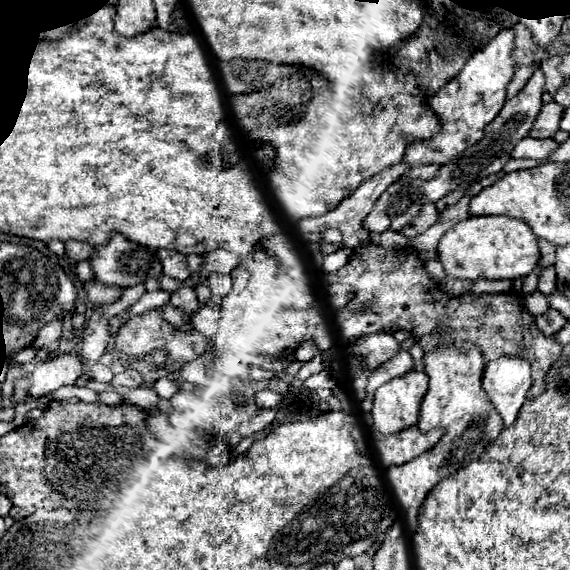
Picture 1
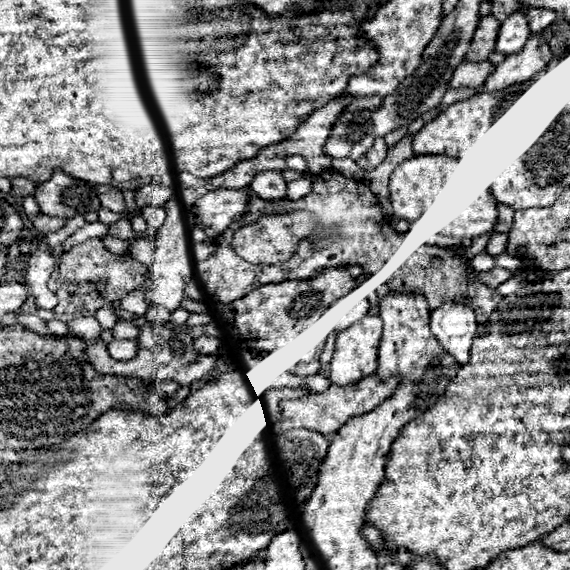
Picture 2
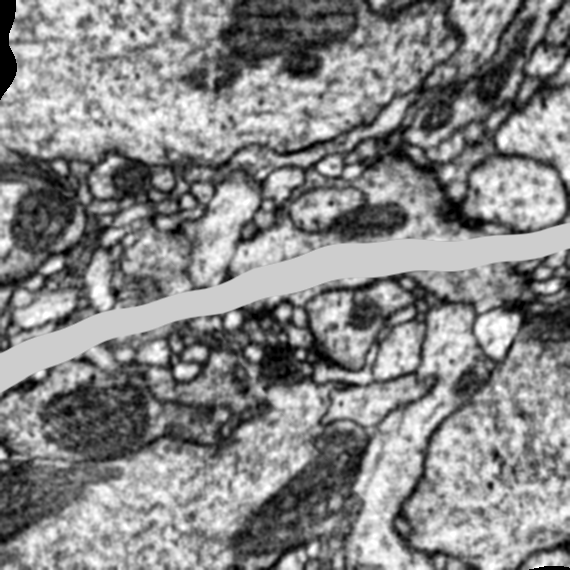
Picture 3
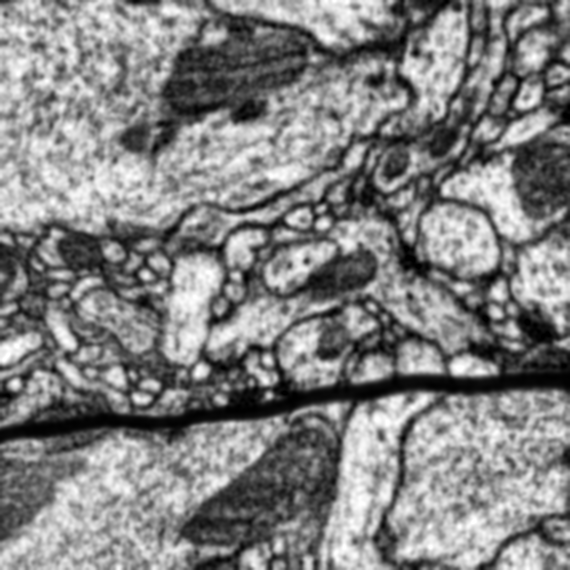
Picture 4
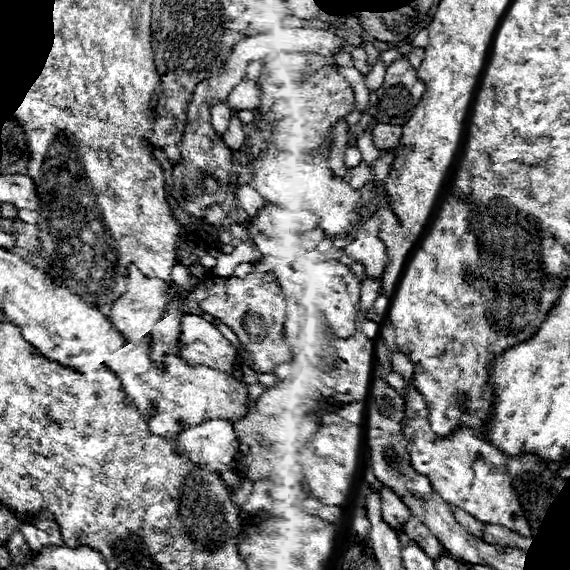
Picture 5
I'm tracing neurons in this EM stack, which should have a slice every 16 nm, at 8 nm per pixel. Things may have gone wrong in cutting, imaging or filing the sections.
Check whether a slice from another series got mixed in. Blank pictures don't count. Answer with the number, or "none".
none

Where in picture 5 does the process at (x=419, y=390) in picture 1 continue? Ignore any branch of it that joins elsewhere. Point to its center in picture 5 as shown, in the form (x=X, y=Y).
(x=203, y=345)

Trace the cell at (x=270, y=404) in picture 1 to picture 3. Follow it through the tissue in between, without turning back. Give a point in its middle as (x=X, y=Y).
(x=254, y=352)

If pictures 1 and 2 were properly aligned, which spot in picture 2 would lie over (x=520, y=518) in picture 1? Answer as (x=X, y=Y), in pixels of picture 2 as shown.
(x=502, y=452)

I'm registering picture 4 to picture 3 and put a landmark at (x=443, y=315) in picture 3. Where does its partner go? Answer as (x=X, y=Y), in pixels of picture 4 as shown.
(x=410, y=349)

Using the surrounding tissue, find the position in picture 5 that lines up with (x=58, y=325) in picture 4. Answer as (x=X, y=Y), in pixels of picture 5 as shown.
(x=316, y=40)

